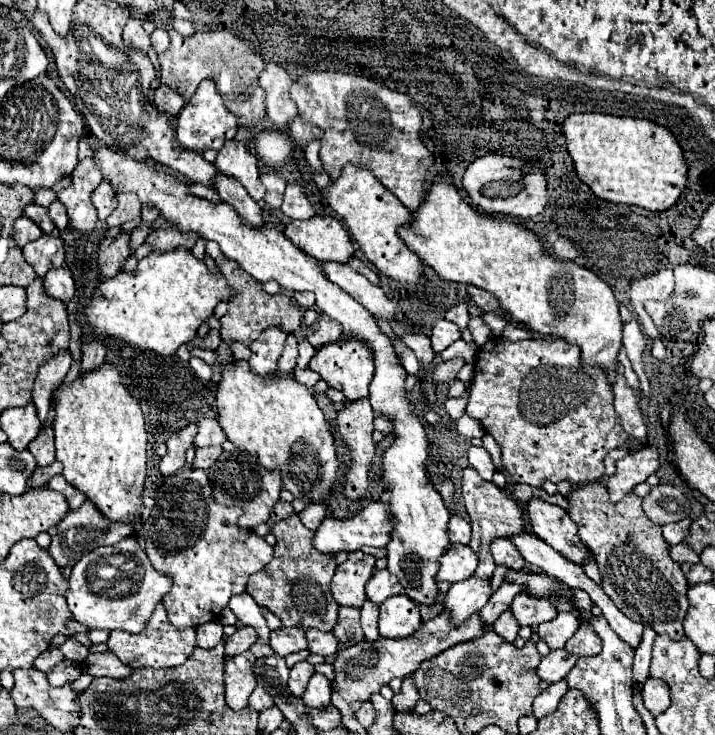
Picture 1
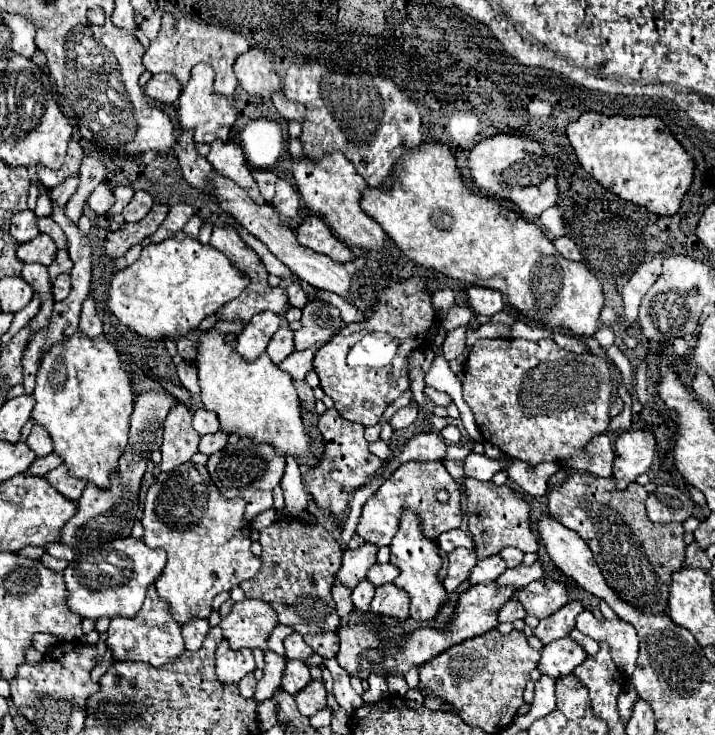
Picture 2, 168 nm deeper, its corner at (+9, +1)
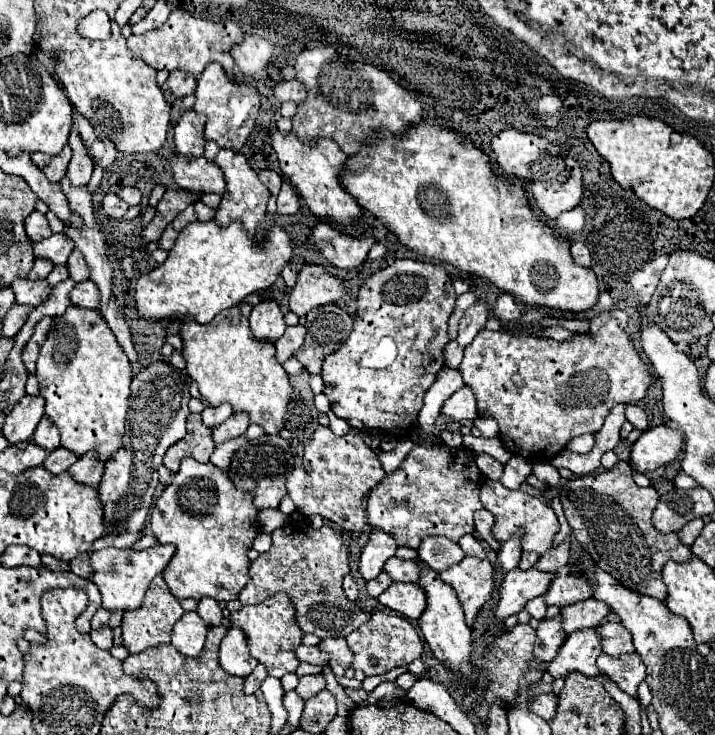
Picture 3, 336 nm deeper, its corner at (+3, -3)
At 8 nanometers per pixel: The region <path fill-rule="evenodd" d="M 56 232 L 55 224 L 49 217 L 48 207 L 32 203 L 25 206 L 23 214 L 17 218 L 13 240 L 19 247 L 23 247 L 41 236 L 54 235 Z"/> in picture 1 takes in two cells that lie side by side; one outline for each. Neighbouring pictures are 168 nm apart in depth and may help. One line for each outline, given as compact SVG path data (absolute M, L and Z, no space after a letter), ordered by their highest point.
M37 203L28 204L22 215L33 220L44 235L54 235L57 232L53 220L49 217L48 207L37 205Z
M23 215L17 218L14 224L13 240L15 240L15 243L19 247L23 247L25 244L28 244L28 242L41 238L41 236L44 236L44 233L33 220Z

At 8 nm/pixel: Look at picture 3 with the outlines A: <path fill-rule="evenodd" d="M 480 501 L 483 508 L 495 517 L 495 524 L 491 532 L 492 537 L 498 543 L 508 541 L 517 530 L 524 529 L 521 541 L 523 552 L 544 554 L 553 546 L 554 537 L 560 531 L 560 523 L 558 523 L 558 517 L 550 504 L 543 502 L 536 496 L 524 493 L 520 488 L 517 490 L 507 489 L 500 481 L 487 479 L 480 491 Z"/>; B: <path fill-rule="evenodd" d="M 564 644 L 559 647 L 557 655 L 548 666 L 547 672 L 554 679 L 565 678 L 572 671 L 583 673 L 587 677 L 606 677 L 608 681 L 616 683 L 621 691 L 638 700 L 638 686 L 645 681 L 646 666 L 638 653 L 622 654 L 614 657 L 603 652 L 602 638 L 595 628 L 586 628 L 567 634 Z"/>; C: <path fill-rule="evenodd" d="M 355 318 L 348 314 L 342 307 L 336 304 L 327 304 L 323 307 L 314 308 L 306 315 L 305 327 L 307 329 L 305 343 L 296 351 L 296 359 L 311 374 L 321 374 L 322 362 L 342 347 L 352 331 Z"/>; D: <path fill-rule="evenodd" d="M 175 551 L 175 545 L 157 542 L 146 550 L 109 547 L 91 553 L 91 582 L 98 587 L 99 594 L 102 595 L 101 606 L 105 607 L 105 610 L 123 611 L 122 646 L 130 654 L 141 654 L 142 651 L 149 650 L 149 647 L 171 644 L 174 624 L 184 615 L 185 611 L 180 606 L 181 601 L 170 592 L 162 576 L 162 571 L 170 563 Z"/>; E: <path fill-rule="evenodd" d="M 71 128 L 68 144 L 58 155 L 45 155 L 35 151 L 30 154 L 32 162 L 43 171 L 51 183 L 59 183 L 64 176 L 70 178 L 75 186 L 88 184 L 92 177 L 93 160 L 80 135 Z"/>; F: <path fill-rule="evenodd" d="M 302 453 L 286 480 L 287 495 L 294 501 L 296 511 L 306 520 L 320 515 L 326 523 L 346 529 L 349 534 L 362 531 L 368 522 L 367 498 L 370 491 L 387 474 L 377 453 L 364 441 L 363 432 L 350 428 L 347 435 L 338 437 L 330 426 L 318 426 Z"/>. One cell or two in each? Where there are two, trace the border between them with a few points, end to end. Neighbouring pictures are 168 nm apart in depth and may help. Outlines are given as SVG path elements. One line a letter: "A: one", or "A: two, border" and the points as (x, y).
A: one
B: two, border (603, 654), (596, 659), (596, 666), (603, 676)
C: one
D: two, border (161, 574), (159, 573), (147, 586), (141, 605), (123, 612)
E: two, border (69, 143), (71, 156), (67, 165), (67, 175)
F: one

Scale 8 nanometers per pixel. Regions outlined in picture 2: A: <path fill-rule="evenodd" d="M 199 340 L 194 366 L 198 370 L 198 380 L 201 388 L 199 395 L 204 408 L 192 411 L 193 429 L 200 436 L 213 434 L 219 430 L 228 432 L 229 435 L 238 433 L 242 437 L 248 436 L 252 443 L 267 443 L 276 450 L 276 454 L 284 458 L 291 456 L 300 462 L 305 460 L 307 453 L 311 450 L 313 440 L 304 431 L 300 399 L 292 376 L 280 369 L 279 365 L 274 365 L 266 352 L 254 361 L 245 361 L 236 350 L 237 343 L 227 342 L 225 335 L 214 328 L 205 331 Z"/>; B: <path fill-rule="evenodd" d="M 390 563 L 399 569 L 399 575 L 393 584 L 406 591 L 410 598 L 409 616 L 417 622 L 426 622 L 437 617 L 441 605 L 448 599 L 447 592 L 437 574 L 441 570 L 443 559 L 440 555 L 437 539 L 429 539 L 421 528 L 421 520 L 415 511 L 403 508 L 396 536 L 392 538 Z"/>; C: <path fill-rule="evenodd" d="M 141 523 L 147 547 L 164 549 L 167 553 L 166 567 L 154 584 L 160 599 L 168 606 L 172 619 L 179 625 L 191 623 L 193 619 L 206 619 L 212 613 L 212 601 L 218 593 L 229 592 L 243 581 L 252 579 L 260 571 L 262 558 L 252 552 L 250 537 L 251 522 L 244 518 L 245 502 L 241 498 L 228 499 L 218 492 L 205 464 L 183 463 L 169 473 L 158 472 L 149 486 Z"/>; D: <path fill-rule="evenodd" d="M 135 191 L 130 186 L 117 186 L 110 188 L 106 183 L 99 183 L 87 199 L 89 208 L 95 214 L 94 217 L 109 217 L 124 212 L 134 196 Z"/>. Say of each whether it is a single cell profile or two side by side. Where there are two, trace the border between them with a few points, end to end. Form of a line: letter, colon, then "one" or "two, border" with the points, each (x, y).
A: two, border (204, 408), (215, 413), (220, 429)
B: one
C: one
D: two, border (113, 188), (114, 202), (107, 210), (107, 216)

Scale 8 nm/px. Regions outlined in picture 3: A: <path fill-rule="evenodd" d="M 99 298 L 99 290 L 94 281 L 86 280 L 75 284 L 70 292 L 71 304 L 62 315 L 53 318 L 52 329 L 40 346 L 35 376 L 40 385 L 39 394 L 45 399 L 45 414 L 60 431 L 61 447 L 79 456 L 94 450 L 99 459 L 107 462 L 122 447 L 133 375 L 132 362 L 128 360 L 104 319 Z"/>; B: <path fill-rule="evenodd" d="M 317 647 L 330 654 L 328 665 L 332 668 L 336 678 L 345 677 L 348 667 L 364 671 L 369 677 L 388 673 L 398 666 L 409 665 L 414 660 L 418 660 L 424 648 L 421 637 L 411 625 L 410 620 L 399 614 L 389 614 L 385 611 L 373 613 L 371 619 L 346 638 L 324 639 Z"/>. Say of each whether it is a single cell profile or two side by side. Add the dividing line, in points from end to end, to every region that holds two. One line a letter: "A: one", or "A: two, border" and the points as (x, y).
A: two, border (71, 304), (85, 307), (99, 310)
B: two, border (345, 638), (347, 646), (352, 651), (351, 666)

